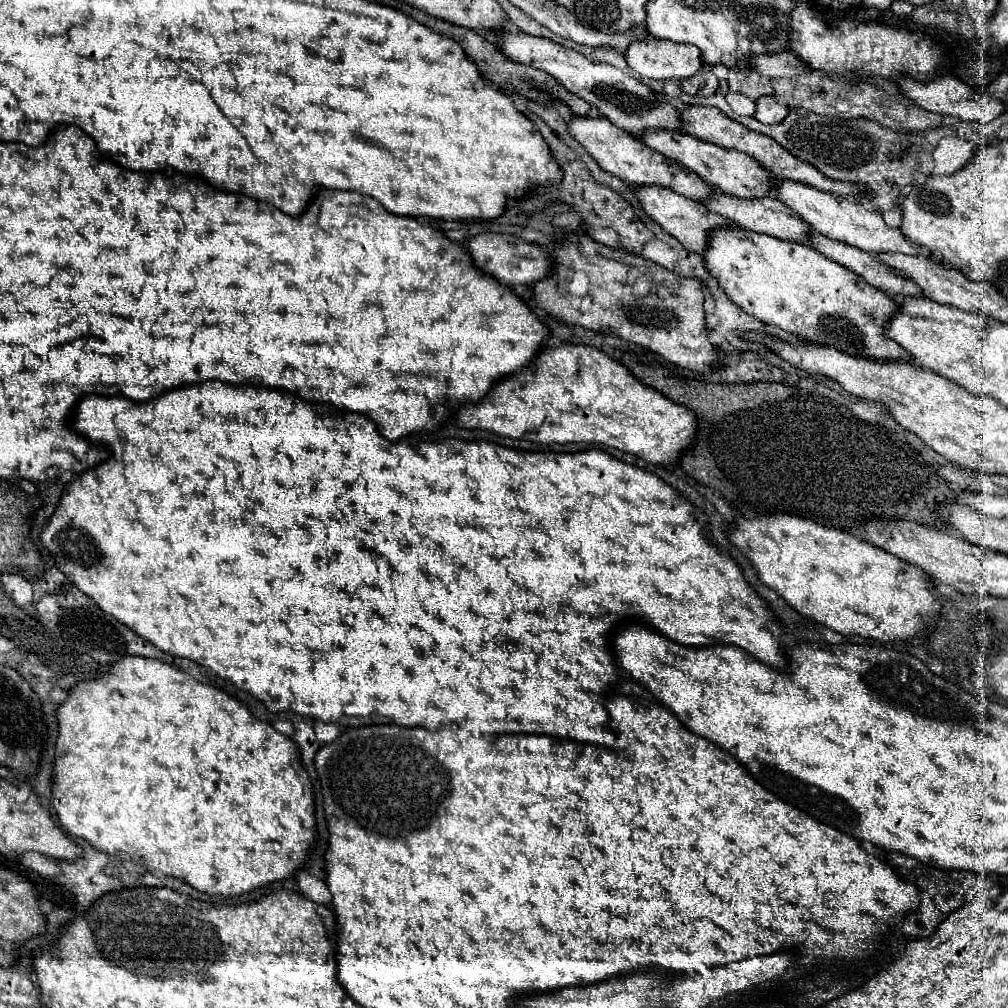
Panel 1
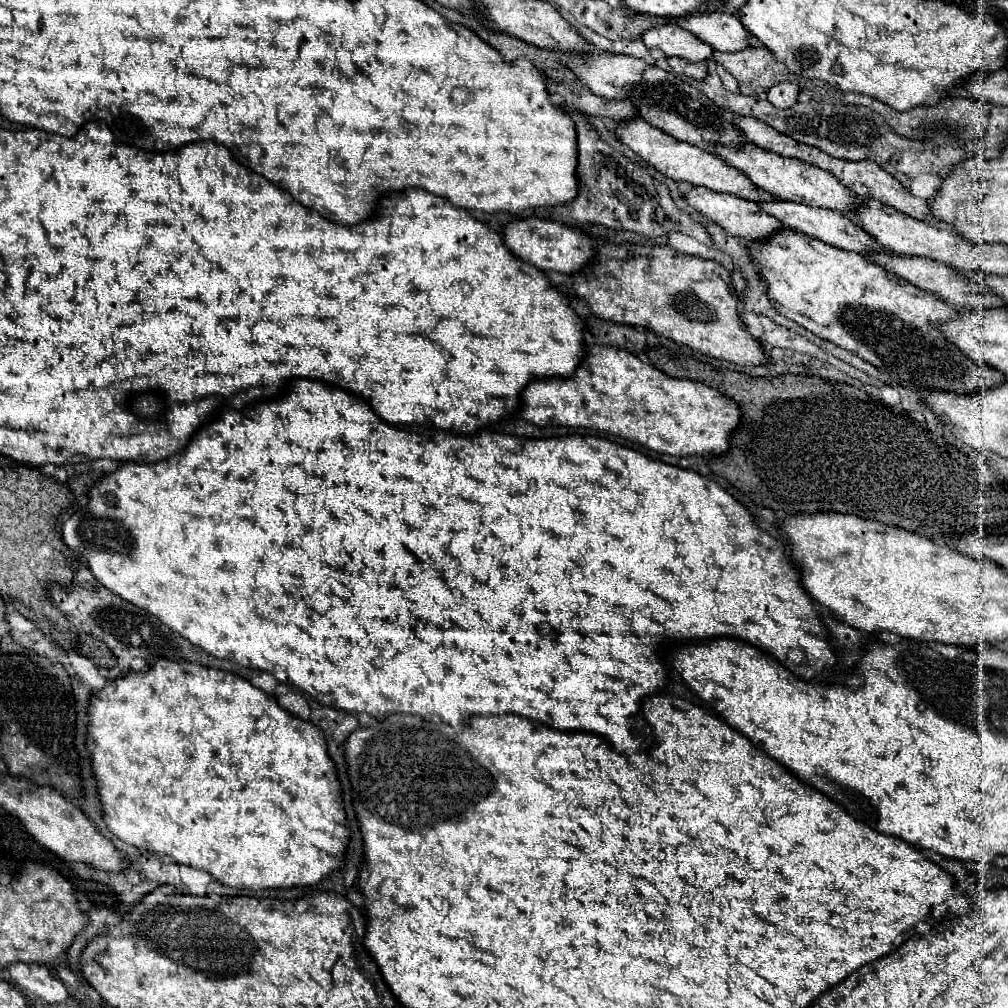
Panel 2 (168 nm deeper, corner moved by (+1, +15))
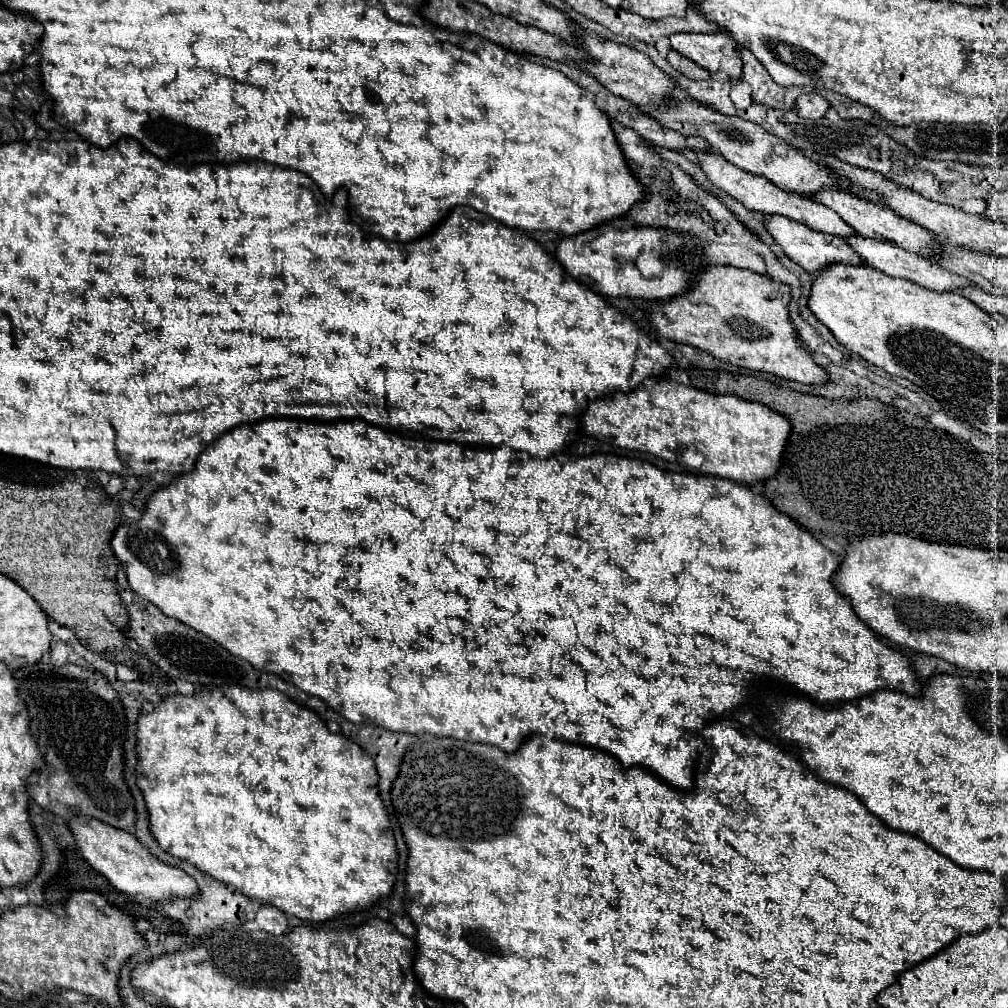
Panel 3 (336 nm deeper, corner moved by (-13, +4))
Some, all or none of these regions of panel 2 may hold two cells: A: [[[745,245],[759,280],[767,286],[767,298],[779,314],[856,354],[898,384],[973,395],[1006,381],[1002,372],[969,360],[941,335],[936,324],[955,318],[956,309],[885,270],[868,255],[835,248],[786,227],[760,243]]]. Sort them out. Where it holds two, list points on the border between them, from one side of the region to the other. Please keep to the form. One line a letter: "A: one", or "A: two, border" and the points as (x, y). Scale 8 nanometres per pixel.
A: one

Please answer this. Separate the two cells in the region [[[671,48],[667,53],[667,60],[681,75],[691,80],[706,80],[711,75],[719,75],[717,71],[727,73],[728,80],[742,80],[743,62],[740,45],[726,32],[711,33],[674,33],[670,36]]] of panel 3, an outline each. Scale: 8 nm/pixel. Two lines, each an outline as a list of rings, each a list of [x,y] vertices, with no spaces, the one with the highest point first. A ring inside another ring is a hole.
[[[726,32],[711,33],[674,33],[670,36],[671,48],[688,57],[697,65],[707,69],[711,75],[719,75],[717,71],[727,73],[725,76],[728,80],[742,80],[743,62],[740,53],[740,45],[731,35]]]
[[[670,48],[667,53],[667,60],[670,65],[673,66],[681,75],[685,75],[691,80],[699,81],[706,80],[711,76],[707,69],[703,69],[703,67],[691,61],[688,57],[684,57],[678,51]]]

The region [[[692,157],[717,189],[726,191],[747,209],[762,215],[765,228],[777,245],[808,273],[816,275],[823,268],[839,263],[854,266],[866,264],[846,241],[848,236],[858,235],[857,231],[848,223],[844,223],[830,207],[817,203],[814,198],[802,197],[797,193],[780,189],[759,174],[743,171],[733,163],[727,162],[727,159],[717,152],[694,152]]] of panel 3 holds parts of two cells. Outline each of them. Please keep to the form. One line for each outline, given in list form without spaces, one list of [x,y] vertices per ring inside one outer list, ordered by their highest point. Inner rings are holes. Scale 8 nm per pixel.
[[[694,152],[692,157],[705,171],[708,179],[717,189],[726,191],[727,194],[734,197],[750,211],[756,212],[757,215],[762,215],[762,217],[764,215],[781,215],[786,219],[793,219],[798,223],[803,223],[803,225],[807,225],[814,231],[821,231],[841,238],[858,235],[857,231],[849,226],[848,223],[844,223],[843,219],[830,207],[817,203],[814,198],[802,197],[797,193],[780,189],[780,187],[771,183],[769,179],[761,177],[759,174],[743,171],[733,163],[727,162],[727,159],[718,155],[717,152]]]
[[[764,215],[764,224],[768,233],[773,236],[777,245],[782,247],[783,252],[792,259],[793,262],[798,263],[805,271],[811,274],[820,273],[823,268],[831,265],[865,265],[864,259],[861,258],[855,250],[852,250],[851,245],[847,243],[846,238],[841,238],[835,235],[823,233],[821,231],[814,231],[798,223],[793,219],[786,219],[781,215]]]

